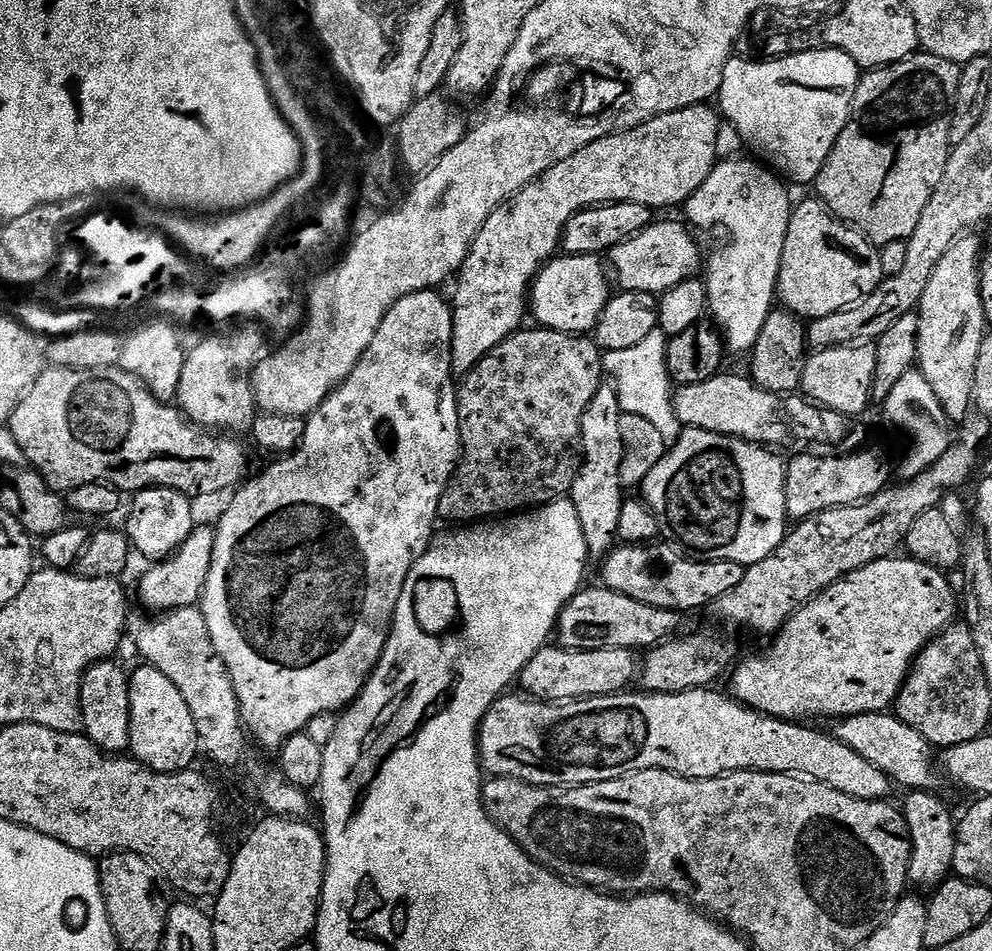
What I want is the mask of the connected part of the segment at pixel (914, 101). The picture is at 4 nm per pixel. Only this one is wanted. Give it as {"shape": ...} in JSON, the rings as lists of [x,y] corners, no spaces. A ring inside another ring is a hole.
{"shape":[[[921,51],[884,68],[865,71],[852,99],[848,125],[834,142],[818,178],[815,195],[838,220],[861,232],[871,244],[883,246],[907,240],[914,234],[922,210],[946,174],[952,139],[952,106],[960,85],[961,65]]]}

